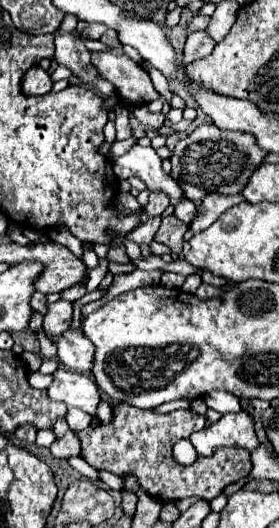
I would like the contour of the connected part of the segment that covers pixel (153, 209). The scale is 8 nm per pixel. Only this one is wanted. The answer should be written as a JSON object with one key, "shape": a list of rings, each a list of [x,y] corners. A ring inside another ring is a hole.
{"shape":[[[151,193],[149,195],[149,203],[145,207],[145,213],[149,217],[159,217],[167,209],[167,205],[169,205],[169,201],[163,197],[163,193],[161,195],[159,193]]]}

